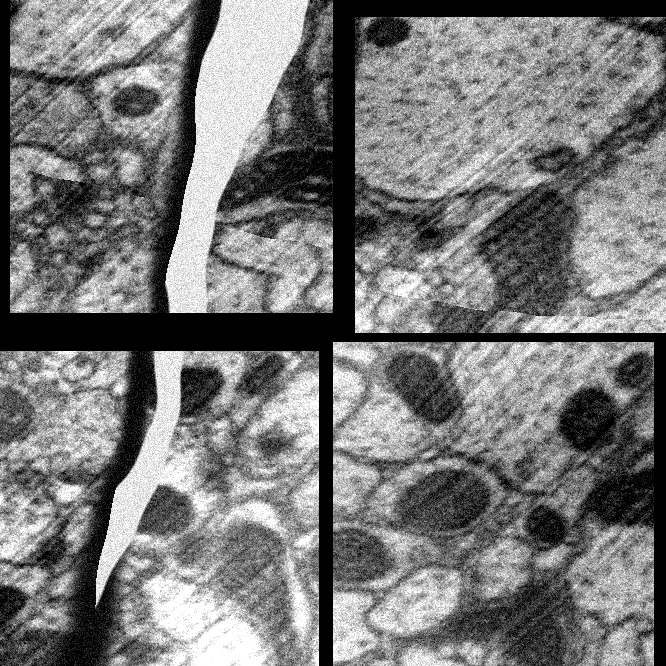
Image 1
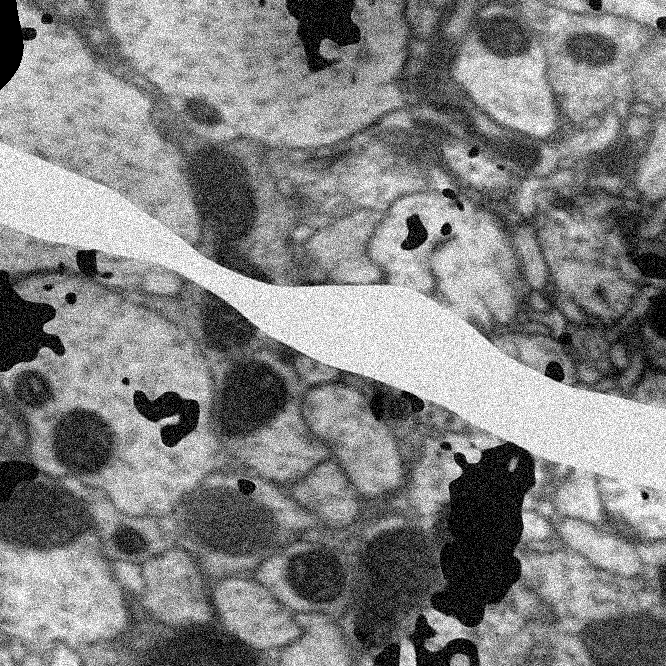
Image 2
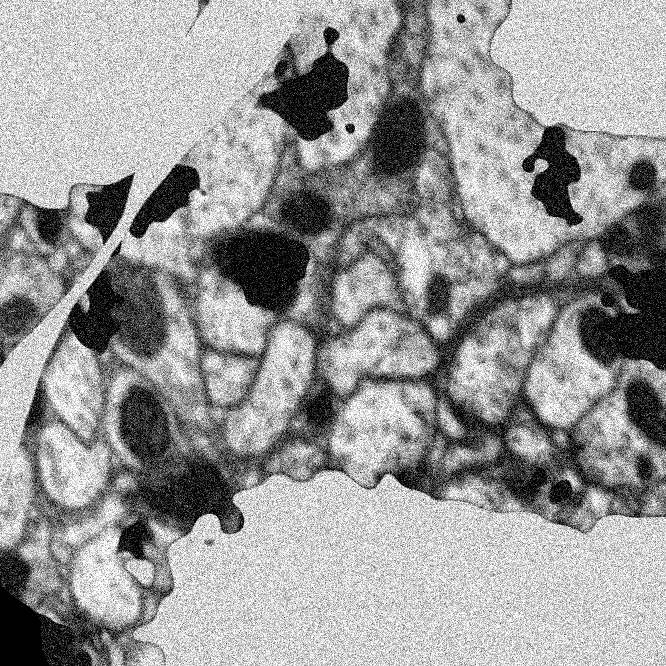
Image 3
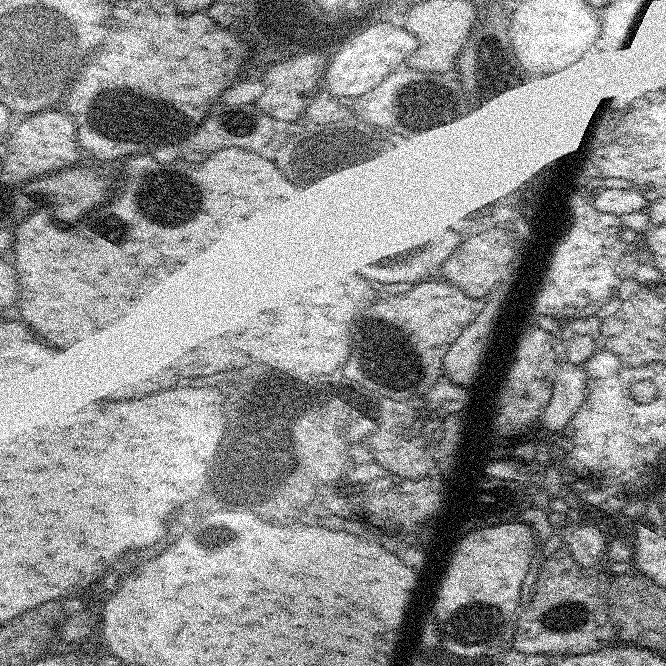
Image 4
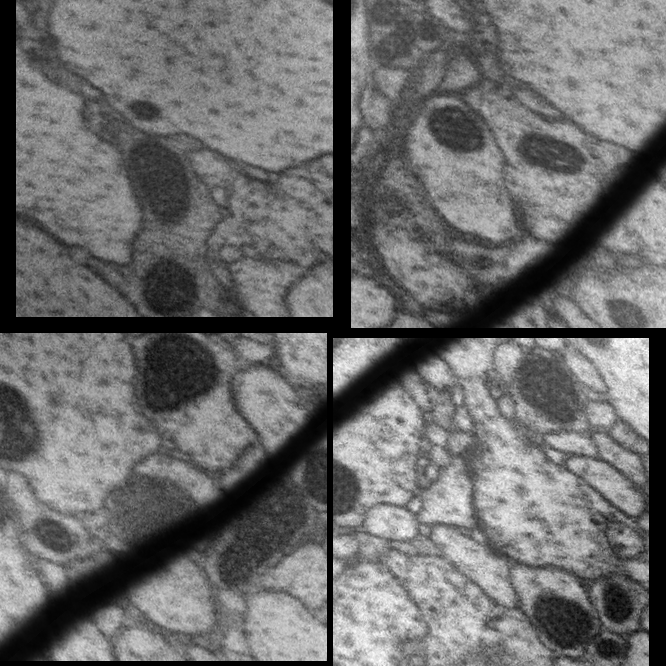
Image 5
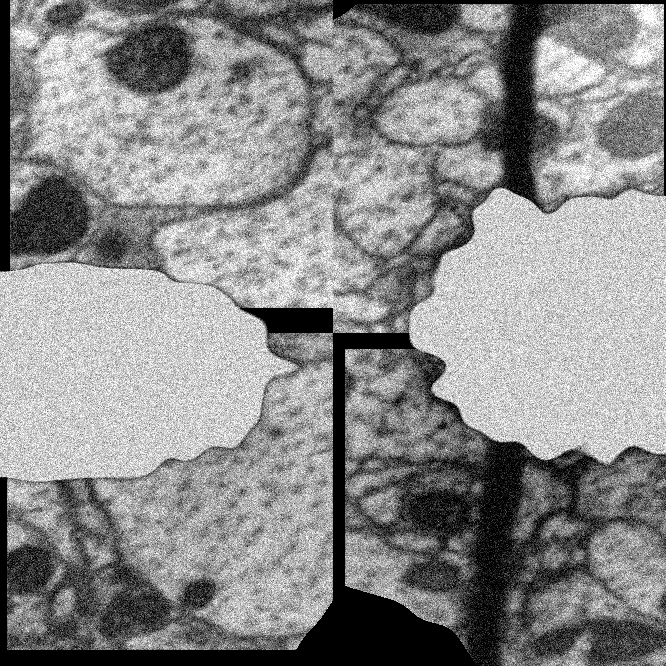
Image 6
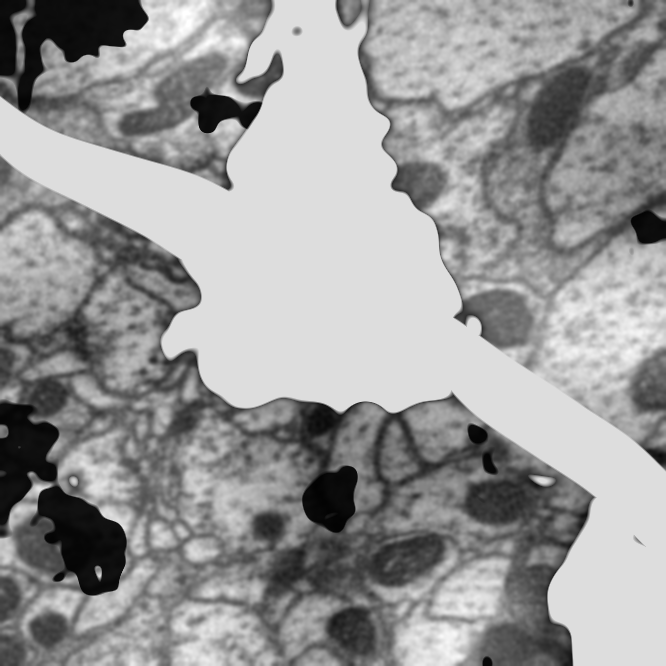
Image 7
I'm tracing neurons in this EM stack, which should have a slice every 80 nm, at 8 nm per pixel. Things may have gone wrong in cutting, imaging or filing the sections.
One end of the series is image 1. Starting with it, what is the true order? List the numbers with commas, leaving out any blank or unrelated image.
1, 4, 2, 5, 3, 6, 7

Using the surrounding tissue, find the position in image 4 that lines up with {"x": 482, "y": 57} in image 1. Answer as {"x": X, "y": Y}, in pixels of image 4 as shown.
{"x": 272, "y": 655}

